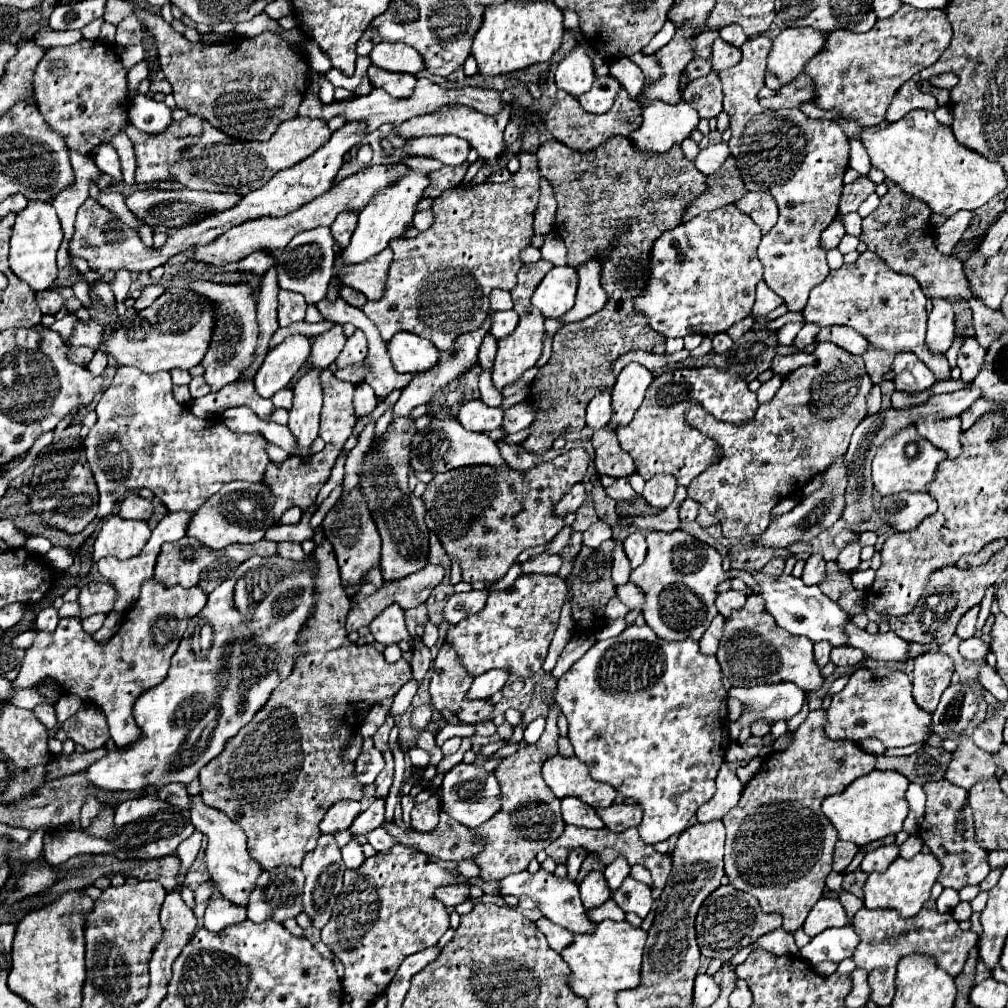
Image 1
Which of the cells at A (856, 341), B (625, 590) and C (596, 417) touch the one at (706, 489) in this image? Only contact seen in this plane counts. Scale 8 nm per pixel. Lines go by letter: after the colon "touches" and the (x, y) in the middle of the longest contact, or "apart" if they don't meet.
A: touches (839, 347)
B: apart
C: apart

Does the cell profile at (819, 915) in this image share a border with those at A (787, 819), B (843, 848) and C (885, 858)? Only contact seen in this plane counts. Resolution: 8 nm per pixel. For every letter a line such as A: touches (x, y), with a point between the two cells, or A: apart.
A: touches (809, 911)
B: apart
C: apart

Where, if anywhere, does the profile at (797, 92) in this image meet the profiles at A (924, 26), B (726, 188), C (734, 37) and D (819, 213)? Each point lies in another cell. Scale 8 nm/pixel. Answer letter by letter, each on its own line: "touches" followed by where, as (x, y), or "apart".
A: touches (814, 84)
B: apart
C: apart
D: touches (775, 109)

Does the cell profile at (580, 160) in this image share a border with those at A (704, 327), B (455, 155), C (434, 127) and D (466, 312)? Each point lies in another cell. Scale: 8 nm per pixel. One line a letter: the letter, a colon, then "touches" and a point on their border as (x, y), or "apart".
A: touches (647, 284)
B: apart
C: apart
D: touches (538, 165)

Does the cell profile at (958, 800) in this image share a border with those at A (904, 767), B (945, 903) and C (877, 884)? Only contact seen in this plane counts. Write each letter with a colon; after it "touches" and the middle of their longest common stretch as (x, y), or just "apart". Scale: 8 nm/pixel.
A: touches (933, 780)
B: touches (952, 888)
C: touches (939, 862)

